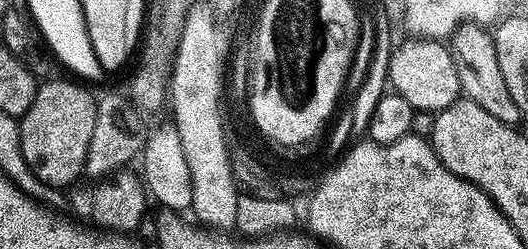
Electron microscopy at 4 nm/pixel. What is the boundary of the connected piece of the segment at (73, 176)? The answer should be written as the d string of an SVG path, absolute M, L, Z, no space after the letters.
M76 79L48 81L39 86L34 103L19 118L22 155L42 183L63 190L84 173L86 155L90 151L90 135L94 135L97 98L87 84Z

